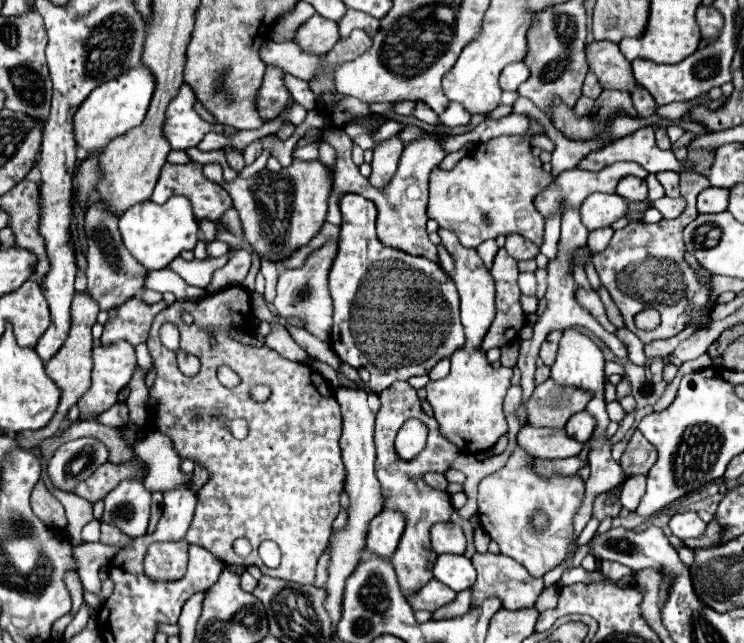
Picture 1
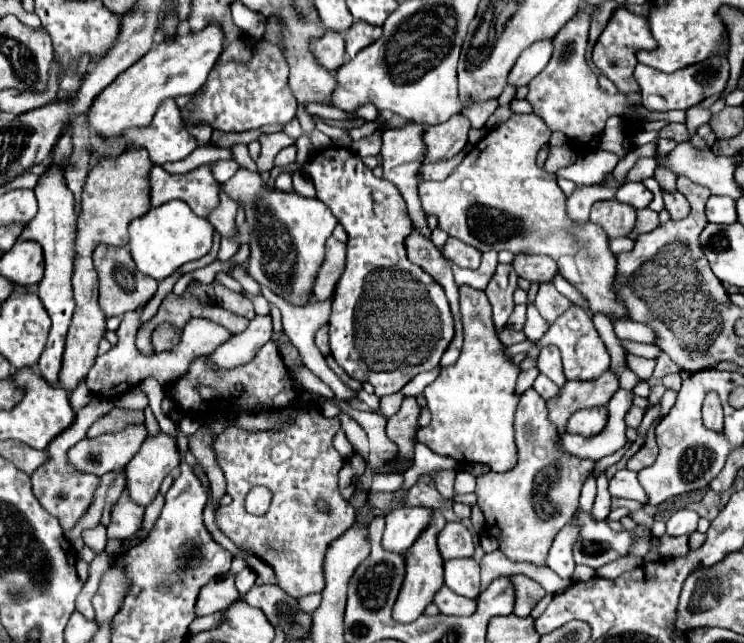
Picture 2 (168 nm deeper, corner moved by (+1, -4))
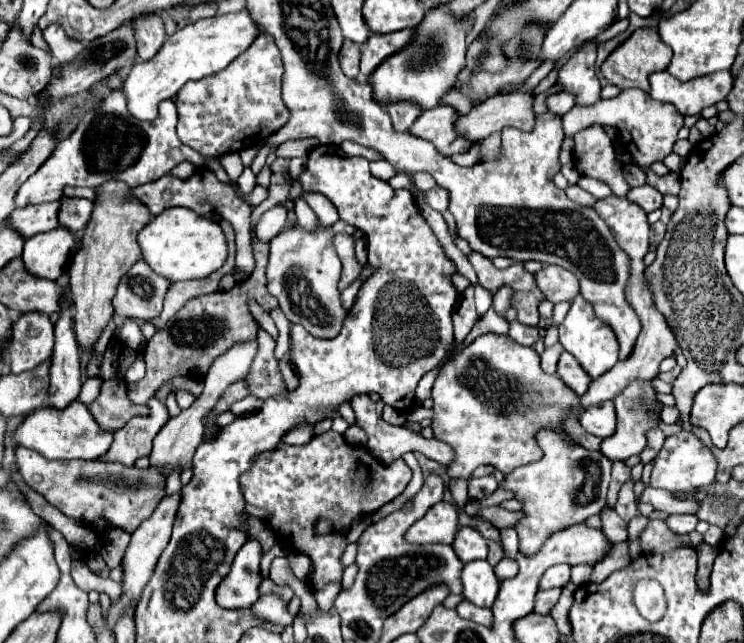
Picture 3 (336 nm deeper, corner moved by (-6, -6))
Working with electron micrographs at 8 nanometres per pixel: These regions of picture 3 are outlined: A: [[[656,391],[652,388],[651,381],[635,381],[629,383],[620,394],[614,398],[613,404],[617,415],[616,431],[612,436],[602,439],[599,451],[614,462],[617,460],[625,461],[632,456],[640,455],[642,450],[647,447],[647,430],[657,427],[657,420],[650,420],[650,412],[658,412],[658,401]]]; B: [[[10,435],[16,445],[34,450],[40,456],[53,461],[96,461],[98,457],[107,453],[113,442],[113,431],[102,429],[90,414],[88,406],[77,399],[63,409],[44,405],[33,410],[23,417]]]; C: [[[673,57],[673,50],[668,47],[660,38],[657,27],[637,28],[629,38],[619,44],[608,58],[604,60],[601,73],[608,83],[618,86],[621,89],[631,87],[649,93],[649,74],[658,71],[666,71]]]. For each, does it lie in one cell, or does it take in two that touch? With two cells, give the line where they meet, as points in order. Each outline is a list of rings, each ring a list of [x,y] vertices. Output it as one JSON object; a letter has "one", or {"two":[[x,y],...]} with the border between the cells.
{"A":"one","B":"one","C":"one"}

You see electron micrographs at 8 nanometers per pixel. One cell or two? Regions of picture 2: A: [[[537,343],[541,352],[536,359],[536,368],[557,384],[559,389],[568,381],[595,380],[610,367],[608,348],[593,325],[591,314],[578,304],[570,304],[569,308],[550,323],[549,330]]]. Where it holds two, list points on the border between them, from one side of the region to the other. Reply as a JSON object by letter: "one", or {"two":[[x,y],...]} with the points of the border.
{"A":{"two":[[540,348],[543,345],[553,344],[558,349],[562,370],[567,381]]}}

